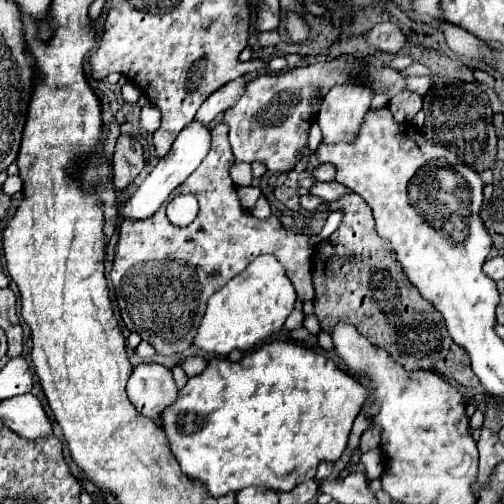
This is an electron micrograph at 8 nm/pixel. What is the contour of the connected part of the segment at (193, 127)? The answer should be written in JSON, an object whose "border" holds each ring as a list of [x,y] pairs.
{"border":[[[193,121],[189,127],[185,127],[185,131],[181,131],[181,135],[175,139],[171,151],[157,163],[157,167],[145,177],[145,181],[137,187],[137,191],[127,199],[127,205],[123,205],[119,209],[119,217],[123,221],[149,219],[153,215],[153,211],[157,211],[161,207],[161,203],[167,201],[171,191],[177,189],[199,167],[199,163],[209,153],[209,147],[211,147],[211,131],[207,127],[201,127],[201,123]]]}

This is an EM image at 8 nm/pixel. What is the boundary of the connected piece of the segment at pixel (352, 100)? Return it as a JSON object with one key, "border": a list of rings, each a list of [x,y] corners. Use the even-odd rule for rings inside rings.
{"border":[[[335,85],[323,99],[317,123],[323,131],[325,143],[339,143],[357,135],[361,119],[365,117],[373,99],[369,85]]]}

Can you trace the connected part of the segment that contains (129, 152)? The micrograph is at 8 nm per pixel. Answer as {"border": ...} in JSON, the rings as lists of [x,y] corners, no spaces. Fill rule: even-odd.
{"border":[[[123,133],[119,137],[123,139],[121,141],[121,138],[118,138],[116,141],[112,156],[112,185],[115,189],[125,189],[140,174],[145,165],[145,157],[141,144],[133,135]],[[124,146],[125,149],[122,149]]]}

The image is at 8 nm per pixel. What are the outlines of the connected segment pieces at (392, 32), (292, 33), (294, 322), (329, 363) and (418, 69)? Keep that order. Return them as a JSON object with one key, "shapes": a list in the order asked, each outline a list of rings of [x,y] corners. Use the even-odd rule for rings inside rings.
{"shapes":[[[[381,23],[381,25],[375,25],[369,33],[367,33],[367,41],[387,53],[395,53],[399,51],[407,39],[405,35],[401,33],[401,29],[395,25],[395,23]]],[[[293,11],[285,19],[285,31],[289,33],[289,39],[293,43],[303,43],[303,41],[307,41],[311,37],[309,35],[309,25],[297,13],[293,13]]],[[[297,301],[297,303],[295,303],[295,309],[291,311],[291,315],[289,315],[287,321],[285,321],[285,327],[291,331],[291,329],[299,327],[301,323],[303,323],[303,311],[301,311],[301,301]]],[[[271,341],[271,343],[263,343],[261,347],[257,347],[255,351],[247,351],[239,361],[229,361],[227,357],[217,357],[209,361],[209,367],[201,373],[189,379],[189,383],[179,391],[177,401],[165,409],[163,413],[163,429],[167,433],[167,439],[171,443],[173,455],[177,457],[181,471],[185,471],[185,475],[189,475],[191,479],[199,479],[207,491],[213,497],[223,497],[227,493],[235,493],[241,491],[249,485],[257,485],[257,487],[267,487],[267,489],[275,489],[275,491],[293,491],[299,483],[313,479],[317,473],[317,467],[321,461],[331,461],[335,463],[345,447],[347,447],[347,437],[351,433],[353,421],[357,417],[357,413],[361,411],[363,403],[369,399],[369,391],[349,373],[345,373],[331,357],[327,357],[325,353],[317,353],[311,347],[299,345],[299,343],[287,343],[287,341]]],[[[414,63],[409,67],[400,71],[403,75],[410,75],[410,76],[430,76],[434,77],[436,74],[428,68],[420,63]]]]}

